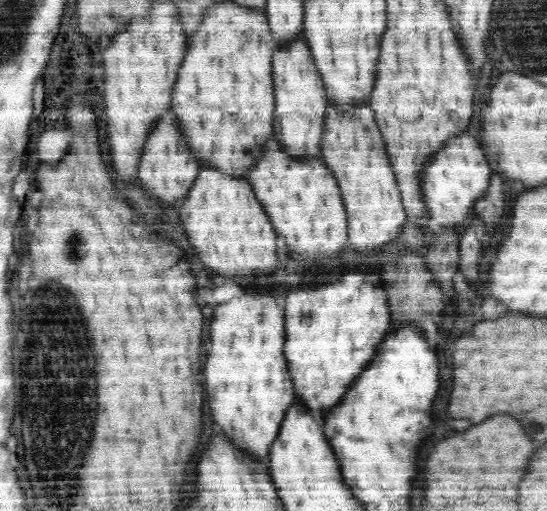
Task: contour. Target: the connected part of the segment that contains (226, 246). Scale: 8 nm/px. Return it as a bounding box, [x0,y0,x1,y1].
[179,166,278,278]

